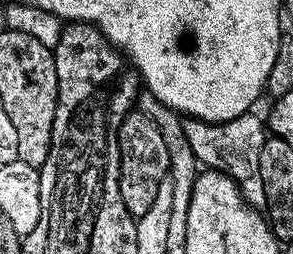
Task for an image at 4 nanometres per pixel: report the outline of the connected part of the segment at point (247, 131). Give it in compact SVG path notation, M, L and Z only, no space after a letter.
M256 112L238 116L229 122L210 123L197 118L183 119L186 140L194 148L194 156L201 167L209 170L220 170L236 181L240 195L253 210L263 211L267 207L266 192L260 175L260 157L266 137L266 126Z

